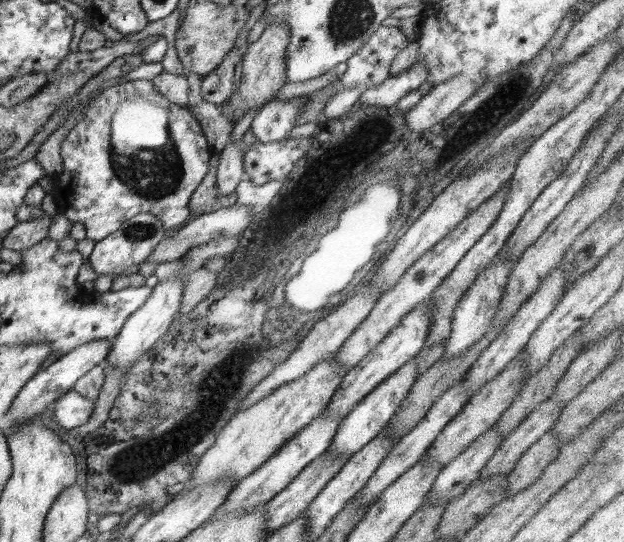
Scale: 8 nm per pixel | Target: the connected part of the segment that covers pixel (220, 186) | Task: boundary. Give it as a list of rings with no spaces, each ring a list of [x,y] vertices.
[[[231,134],[231,141],[218,155],[220,161],[217,163],[217,192],[219,192],[221,196],[235,192],[239,183],[245,179],[245,170],[243,170],[243,155],[245,155],[245,151],[243,147],[244,145],[240,145],[238,141],[234,141],[234,139],[232,139]]]

